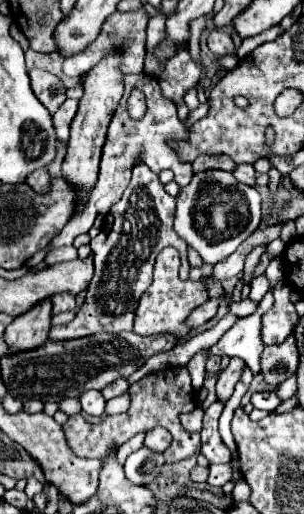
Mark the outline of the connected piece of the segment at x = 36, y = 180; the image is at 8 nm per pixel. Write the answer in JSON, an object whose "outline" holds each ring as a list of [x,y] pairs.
{"outline":[[[46,169],[34,171],[34,175],[30,175],[30,177],[26,179],[26,183],[28,183],[34,191],[38,191],[38,193],[48,193],[50,187],[52,187],[52,179],[50,179],[50,175],[48,175]]]}

